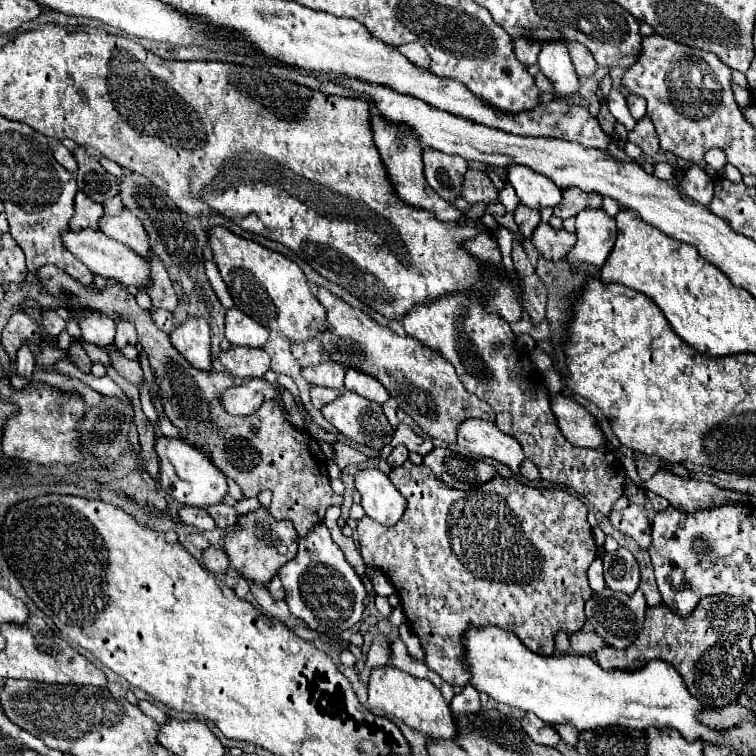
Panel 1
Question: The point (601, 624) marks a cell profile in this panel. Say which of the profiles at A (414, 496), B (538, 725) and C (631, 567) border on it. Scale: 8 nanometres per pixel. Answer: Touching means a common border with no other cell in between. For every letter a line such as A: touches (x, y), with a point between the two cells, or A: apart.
A: touches (584, 607)
B: apart
C: touches (621, 591)

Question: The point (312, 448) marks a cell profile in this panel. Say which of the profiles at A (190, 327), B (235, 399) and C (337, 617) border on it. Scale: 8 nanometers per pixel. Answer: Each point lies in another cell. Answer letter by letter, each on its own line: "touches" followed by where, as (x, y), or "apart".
A: touches (185, 358)
B: touches (230, 413)
C: touches (310, 529)

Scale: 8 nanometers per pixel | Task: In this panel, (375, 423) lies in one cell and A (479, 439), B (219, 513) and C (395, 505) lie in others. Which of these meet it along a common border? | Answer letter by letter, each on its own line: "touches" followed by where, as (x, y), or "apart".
A: apart
B: apart
C: apart

